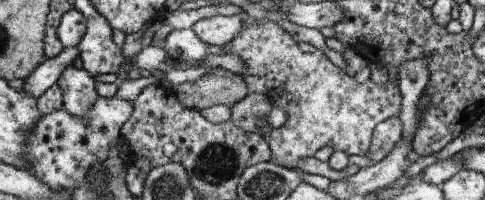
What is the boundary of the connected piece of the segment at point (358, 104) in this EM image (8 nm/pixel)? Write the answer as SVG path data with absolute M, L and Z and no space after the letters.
M275 21L244 23L238 35L222 47L226 54L238 56L244 61L245 70L242 76L245 78L249 92L267 95L273 107L281 107L287 112L287 120L284 125L278 128L273 127L264 134L270 145L271 162L278 165L293 170L298 169L299 160L318 156L319 150L327 145L332 148L333 152L341 151L347 156L367 155L378 124L400 115L402 92L397 83L389 80L379 85L371 77L366 82L357 82L355 74L347 74L345 70L329 61L329 58L319 49L313 53L305 53L300 50L294 37L279 27Z

